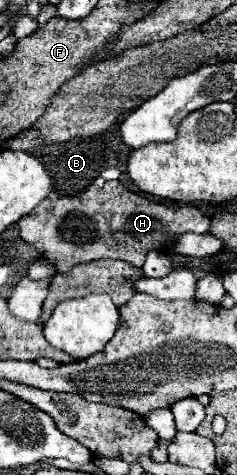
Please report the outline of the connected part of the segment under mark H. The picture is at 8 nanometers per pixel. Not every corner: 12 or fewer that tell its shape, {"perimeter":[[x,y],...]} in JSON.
{"perimeter":[[120,181],[40,201],[20,237],[60,273],[96,259],[140,269],[190,231],[168,207]]}

